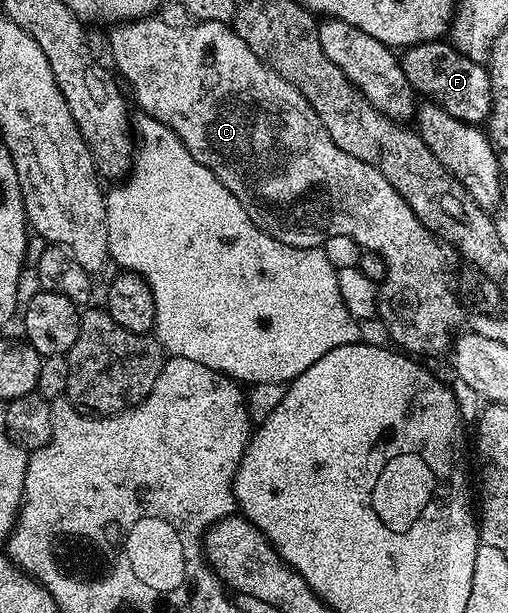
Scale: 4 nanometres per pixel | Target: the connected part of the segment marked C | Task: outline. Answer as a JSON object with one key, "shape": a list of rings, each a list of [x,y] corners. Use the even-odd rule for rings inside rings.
{"shape":[[[157,18],[126,20],[110,27],[113,29],[109,32],[109,52],[113,55],[114,64],[112,67],[122,81],[125,79],[129,83],[128,91],[131,96],[131,91],[133,91],[133,96],[137,99],[138,106],[141,107],[140,111],[144,115],[163,122],[171,130],[175,130],[175,134],[183,142],[183,146],[187,146],[189,159],[207,166],[207,170],[211,170],[211,174],[215,174],[215,178],[219,182],[223,182],[223,186],[227,186],[227,190],[231,190],[235,194],[235,198],[239,198],[239,202],[243,206],[243,210],[247,210],[251,222],[255,222],[257,228],[262,228],[264,232],[269,233],[279,242],[296,248],[315,248],[318,247],[319,242],[324,242],[335,234],[343,234],[356,242],[362,250],[377,252],[386,266],[385,279],[379,284],[377,316],[389,327],[389,336],[394,340],[392,343],[400,351],[412,354],[417,358],[437,356],[440,352],[448,353],[455,339],[455,333],[462,327],[460,324],[463,304],[459,296],[453,293],[453,267],[456,266],[458,260],[454,249],[421,225],[419,218],[411,210],[411,206],[407,206],[404,198],[393,191],[391,182],[387,182],[387,178],[383,178],[383,174],[379,174],[379,170],[375,166],[371,166],[367,162],[339,150],[339,146],[335,146],[331,134],[327,134],[323,122],[319,122],[319,114],[315,114],[315,110],[311,110],[311,102],[307,102],[307,98],[303,98],[303,94],[295,86],[291,86],[291,82],[287,82],[278,72],[272,72],[266,66],[265,61],[253,53],[251,46],[247,46],[247,42],[243,42],[243,38],[239,38],[239,34],[232,26],[219,20],[189,22],[193,24],[168,24],[165,20],[153,19]]]}

